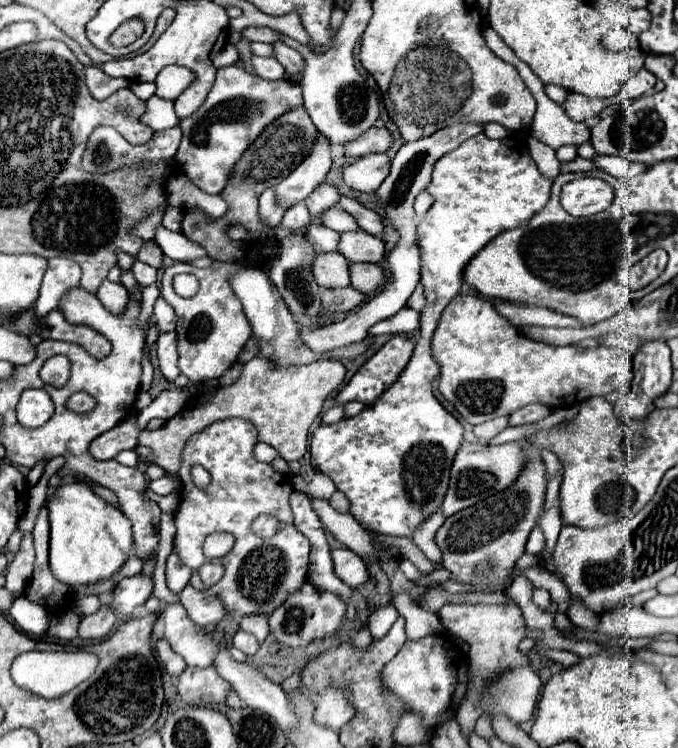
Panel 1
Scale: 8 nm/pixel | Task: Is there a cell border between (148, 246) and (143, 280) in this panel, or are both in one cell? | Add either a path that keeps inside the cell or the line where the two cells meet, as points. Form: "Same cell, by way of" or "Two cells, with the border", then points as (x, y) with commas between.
Two cells, with the border (136, 259), (140, 260), (140, 262), (149, 264), (150, 266), (153, 266), (154, 268), (160, 270)

